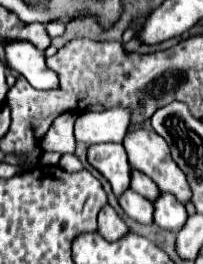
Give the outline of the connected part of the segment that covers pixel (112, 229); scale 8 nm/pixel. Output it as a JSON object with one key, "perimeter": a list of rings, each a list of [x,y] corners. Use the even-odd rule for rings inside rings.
{"perimeter":[[[106,204],[106,206],[100,210],[100,214],[98,214],[98,230],[96,230],[96,232],[98,232],[100,236],[104,236],[106,240],[114,242],[114,240],[122,238],[122,236],[128,232],[128,228],[126,228],[124,220],[116,214],[116,210],[114,210],[110,204]]]}

